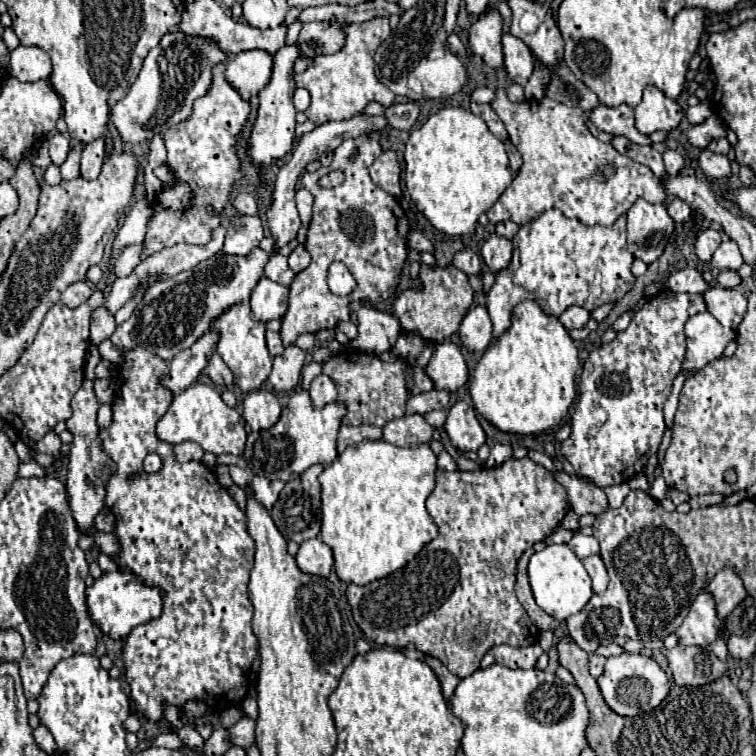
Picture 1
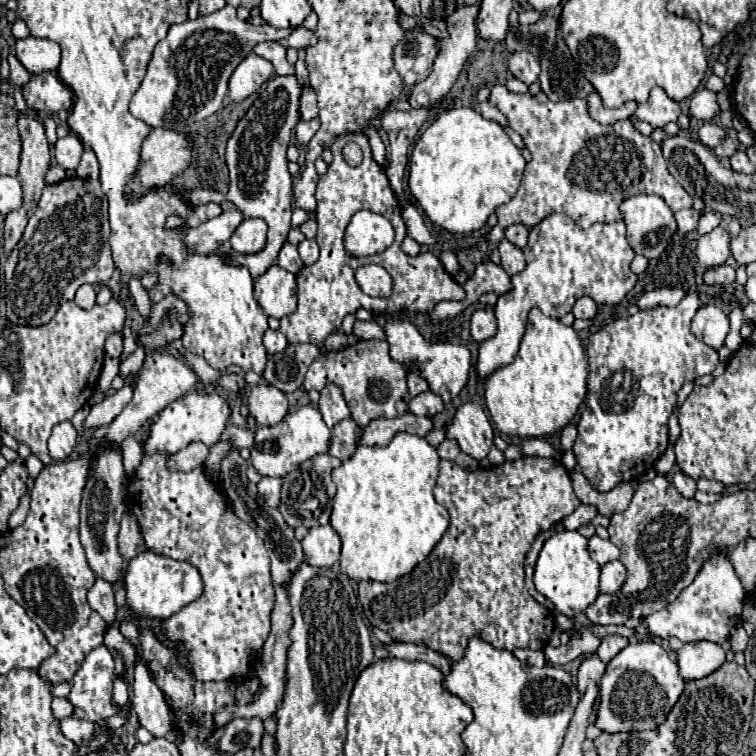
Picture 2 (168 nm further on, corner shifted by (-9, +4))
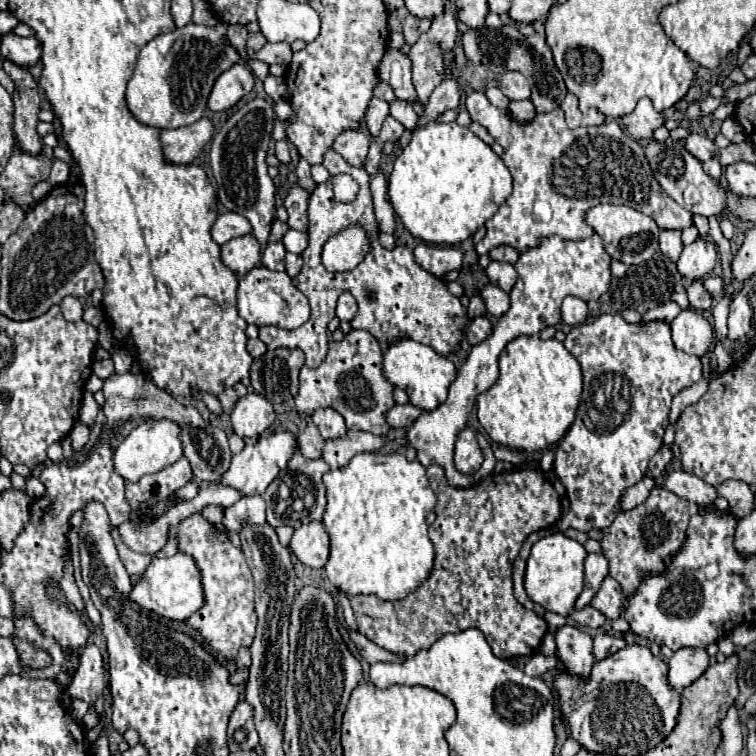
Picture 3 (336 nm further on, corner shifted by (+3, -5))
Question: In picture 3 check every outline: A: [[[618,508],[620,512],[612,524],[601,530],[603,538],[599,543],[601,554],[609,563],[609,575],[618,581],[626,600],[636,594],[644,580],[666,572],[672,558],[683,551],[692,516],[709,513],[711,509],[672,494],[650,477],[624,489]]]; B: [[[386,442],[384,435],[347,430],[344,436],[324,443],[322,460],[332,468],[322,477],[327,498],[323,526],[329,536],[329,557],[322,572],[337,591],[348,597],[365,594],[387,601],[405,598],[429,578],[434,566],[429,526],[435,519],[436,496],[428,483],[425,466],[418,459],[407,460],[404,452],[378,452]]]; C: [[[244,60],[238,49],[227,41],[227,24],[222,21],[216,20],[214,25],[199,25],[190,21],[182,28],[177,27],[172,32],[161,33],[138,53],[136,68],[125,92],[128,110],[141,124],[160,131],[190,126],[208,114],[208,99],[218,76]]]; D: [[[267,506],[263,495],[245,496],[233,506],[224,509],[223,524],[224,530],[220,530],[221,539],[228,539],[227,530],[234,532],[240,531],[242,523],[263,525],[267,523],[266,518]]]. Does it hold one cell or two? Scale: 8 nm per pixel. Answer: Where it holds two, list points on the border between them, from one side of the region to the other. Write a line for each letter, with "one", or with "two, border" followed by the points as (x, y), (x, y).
A: two, border (656, 482), (641, 503), (620, 512)
B: two, border (377, 451), (362, 451), (357, 453), (342, 467), (332, 468)
C: one
D: one

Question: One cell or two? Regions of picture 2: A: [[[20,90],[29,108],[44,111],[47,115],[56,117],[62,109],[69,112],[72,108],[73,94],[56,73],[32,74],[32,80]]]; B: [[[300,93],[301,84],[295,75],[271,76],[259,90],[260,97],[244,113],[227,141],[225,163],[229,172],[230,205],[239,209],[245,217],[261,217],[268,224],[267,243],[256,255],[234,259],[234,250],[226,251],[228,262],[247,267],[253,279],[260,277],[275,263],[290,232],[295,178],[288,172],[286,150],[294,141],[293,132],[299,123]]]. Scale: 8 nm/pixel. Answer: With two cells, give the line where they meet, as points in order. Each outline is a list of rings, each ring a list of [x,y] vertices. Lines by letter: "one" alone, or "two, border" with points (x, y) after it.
A: one
B: one

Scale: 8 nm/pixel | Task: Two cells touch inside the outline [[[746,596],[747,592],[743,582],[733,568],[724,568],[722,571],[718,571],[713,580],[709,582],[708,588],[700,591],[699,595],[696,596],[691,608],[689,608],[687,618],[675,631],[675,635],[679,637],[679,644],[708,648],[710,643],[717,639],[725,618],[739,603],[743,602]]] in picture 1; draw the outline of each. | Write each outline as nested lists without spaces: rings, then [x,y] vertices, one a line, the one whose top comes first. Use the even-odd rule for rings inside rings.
[[[724,568],[722,571],[718,571],[713,580],[709,582],[707,589],[715,600],[715,609],[722,621],[747,596],[743,582],[733,568]]]
[[[708,589],[700,591],[695,601],[691,604],[687,618],[675,635],[679,637],[679,644],[708,648],[718,637],[723,627],[722,619],[719,619],[715,600],[711,597]]]

